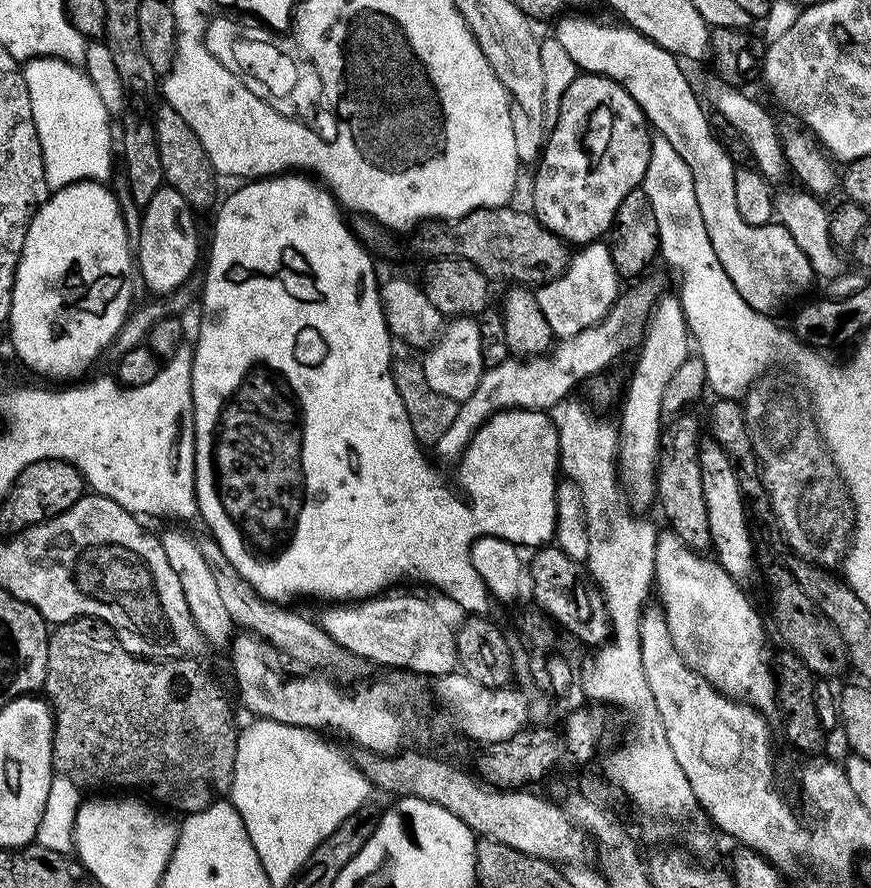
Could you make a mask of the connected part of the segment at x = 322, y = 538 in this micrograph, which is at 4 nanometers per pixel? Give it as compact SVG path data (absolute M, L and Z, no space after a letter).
M281 174L279 176L269 176L267 178L256 178L251 182L244 182L237 192L232 192L219 205L220 213L216 216L216 237L212 240L212 253L208 256L208 273L204 276L204 317L200 320L200 333L196 336L194 351L192 353L192 397L194 398L194 486L196 487L196 501L198 502L198 516L206 527L207 535L213 536L230 566L238 570L238 574L260 595L264 600L273 602L288 602L295 596L317 596L320 602L359 602L374 596L387 593L391 584L396 584L404 578L408 580L421 580L424 584L433 584L444 596L449 596L454 603L468 614L484 614L488 607L494 604L488 594L486 582L474 570L472 565L472 543L479 536L503 536L511 544L525 546L544 546L555 537L556 534L556 486L558 483L558 465L560 463L560 447L558 446L558 434L556 433L555 419L547 411L532 411L526 408L505 408L501 412L496 412L489 417L480 429L474 433L472 441L465 446L459 459L455 461L456 484L444 480L439 470L424 457L425 449L414 438L414 430L410 426L410 418L406 414L406 406L394 386L392 377L392 347L394 341L391 332L388 330L388 323L382 310L380 301L380 284L376 280L376 268L372 265L373 253L361 244L360 239L352 231L349 221L344 221L345 213L335 196L324 187L323 183L317 182L308 174Z

